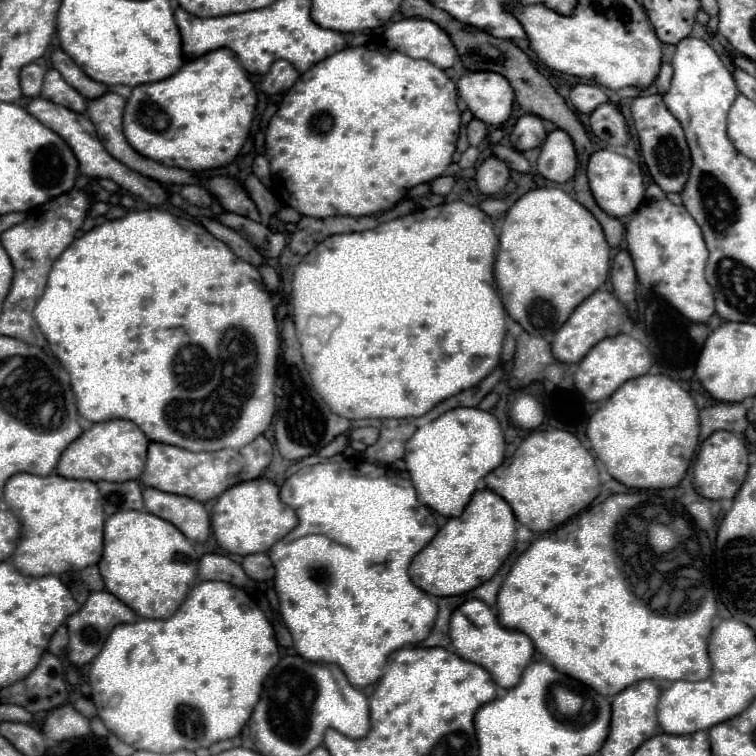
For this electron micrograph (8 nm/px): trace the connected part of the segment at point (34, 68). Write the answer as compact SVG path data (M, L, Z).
M27 64L21 70L21 92L25 98L37 98L41 92L45 70L39 64Z

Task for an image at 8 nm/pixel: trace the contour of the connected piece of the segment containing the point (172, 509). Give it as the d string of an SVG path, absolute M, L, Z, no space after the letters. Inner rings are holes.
M145 488L143 500L145 500L147 512L171 522L189 540L205 542L209 538L207 528L211 532L211 518L201 502L187 496L167 494L155 488Z

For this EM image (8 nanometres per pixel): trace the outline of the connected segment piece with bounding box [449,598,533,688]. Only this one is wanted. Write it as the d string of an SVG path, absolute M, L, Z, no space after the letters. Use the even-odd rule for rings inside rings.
M477 598L463 602L453 612L449 624L449 636L455 653L469 662L483 666L501 688L513 688L519 682L525 664L533 656L531 638L527 638L527 634L523 632L503 628L497 622L495 614L489 610L489 606Z

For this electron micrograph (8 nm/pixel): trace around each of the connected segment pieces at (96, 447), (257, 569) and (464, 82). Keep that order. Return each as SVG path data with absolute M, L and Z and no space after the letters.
M109 420L101 424L93 424L87 432L83 432L75 442L67 446L57 464L57 474L63 478L77 480L107 480L107 482L127 482L137 480L143 472L147 460L149 440L143 436L139 426L129 420Z
M249 554L243 558L243 570L253 580L271 580L275 576L275 568L267 554Z
M471 72L457 82L459 96L471 110L471 114L485 122L499 126L513 110L513 88L495 72Z

